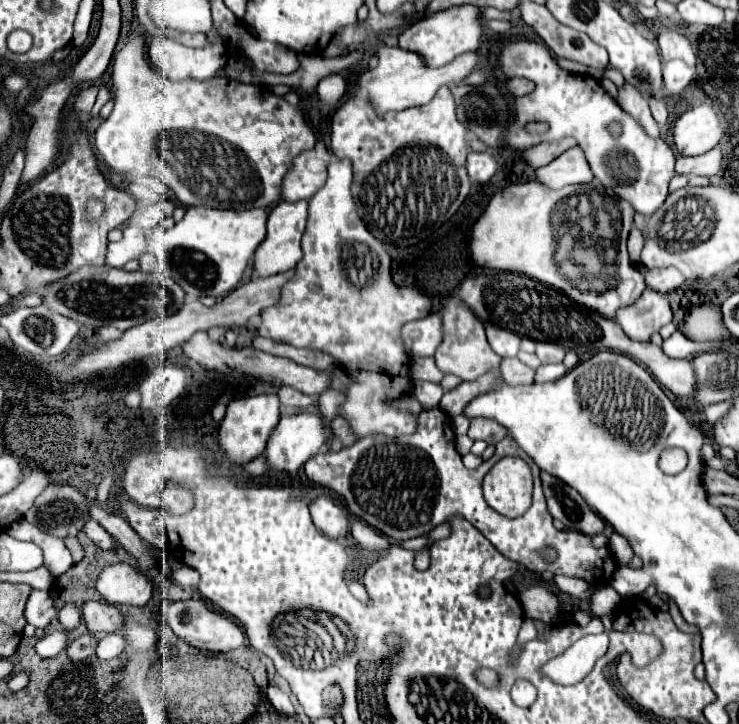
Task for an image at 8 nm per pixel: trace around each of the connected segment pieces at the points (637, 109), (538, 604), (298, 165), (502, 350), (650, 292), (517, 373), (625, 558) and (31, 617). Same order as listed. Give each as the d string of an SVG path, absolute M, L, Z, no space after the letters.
M624 83L618 89L618 101L620 101L622 109L626 109L646 129L648 135L652 135L652 137L658 137L660 135L660 127L654 121L654 117L650 113L650 107L648 107L644 95L640 95L640 91L634 85Z
M530 587L524 593L520 593L518 599L522 603L526 617L530 619L540 619L544 623L550 623L558 617L560 601L544 587Z
M322 139L316 141L312 151L300 153L284 177L284 201L310 199L326 181L326 167L330 163L330 153Z
M486 325L486 337L490 347L500 355L500 357L516 357L520 351L520 337L512 331Z
M646 289L634 305L618 311L616 321L622 325L628 337L636 341L650 341L650 337L658 333L660 327L672 321L670 303L654 289Z
M504 359L500 369L504 375L504 381L510 385L534 383L534 371L530 367L526 367L520 359Z
M610 535L610 541L612 541L612 551L614 551L618 563L620 563L622 567L626 567L628 561L634 557L634 551L632 551L632 547L630 547L630 541L628 541L626 537L620 537L620 535L616 535L616 537Z
M32 589L28 601L26 601L26 621L34 627L46 627L50 623L52 617L56 617L56 609L52 605L52 599L48 595L48 591L38 591Z

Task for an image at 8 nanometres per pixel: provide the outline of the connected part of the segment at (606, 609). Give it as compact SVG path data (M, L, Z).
M610 585L598 587L598 591L594 591L594 595L590 597L590 607L588 607L590 615L604 617L616 609L618 601L620 601L620 595Z

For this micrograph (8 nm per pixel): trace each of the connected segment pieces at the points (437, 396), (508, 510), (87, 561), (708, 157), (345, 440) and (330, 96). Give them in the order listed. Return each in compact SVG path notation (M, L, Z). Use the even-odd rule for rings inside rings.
M414 381L412 385L412 393L414 397L420 401L422 409L432 409L438 407L444 391L438 383L428 383L428 381Z
M504 457L484 477L486 503L506 517L518 517L528 511L532 501L532 473L524 459Z
M80 533L78 539L84 547L84 559L76 563L72 571L68 571L68 575L60 575L50 587L50 595L54 599L56 609L60 609L64 603L76 603L78 607L82 607L86 601L102 601L100 593L94 587L98 573L108 563L116 563L116 557L118 561L124 561L124 553L120 553L122 549L102 551L92 541L88 541L84 533Z
M718 147L698 157L678 157L675 176L669 184L669 194L682 187L712 185L710 178L721 172L720 165L722 165L722 151Z
M342 417L332 419L330 421L330 429L332 429L332 435L342 441L344 447L348 447L348 445L354 443L354 435L350 433L350 427L348 427L348 421L346 419L342 419Z
M332 73L324 77L317 86L316 95L324 105L336 105L338 99L344 95L344 79L338 73Z

